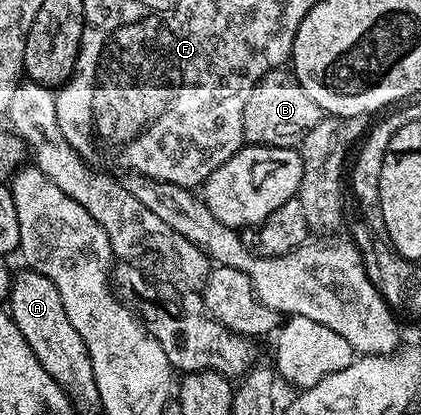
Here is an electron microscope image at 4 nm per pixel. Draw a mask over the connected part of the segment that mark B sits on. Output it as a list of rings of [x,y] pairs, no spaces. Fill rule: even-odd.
[[[286,68],[271,69],[249,91],[249,99],[245,99],[243,112],[243,140],[248,145],[272,145],[289,149],[303,144],[305,135],[317,127],[321,111],[309,91],[301,87],[294,72]]]

